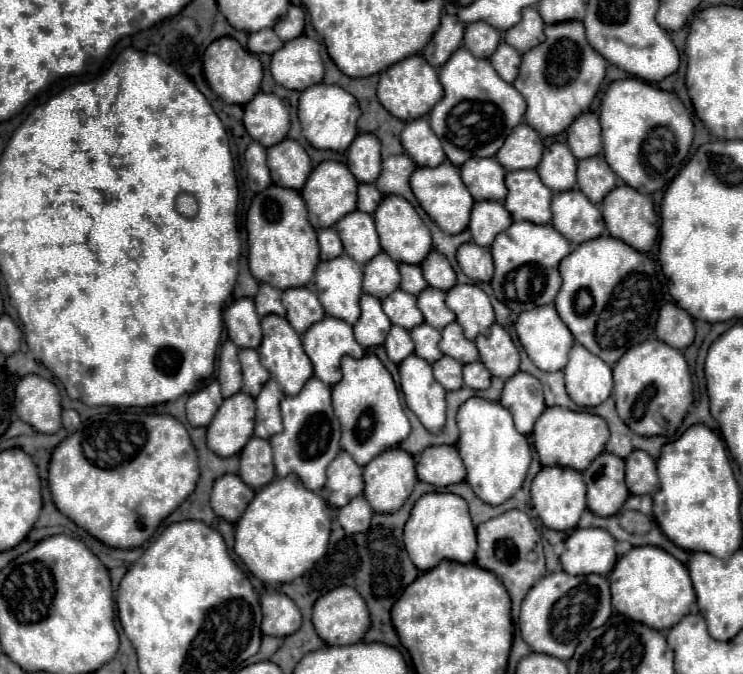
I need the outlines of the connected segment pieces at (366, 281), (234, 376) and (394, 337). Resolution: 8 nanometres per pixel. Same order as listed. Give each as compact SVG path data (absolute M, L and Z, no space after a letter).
M385 252L377 254L367 266L363 276L363 292L383 300L393 290L399 288L399 270L397 262L393 262Z
M225 342L221 348L221 356L219 356L219 384L221 384L221 394L223 398L229 398L233 394L237 394L243 386L243 378L241 378L241 366L237 360L239 348L233 346L233 342Z
M391 326L387 340L385 340L385 350L387 350L389 360L395 364L403 362L409 354L413 354L415 346L413 346L413 340L409 336L409 330L405 330L401 326Z

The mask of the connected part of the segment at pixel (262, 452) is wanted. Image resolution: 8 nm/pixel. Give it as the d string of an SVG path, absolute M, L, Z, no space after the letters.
M253 436L239 456L241 456L239 476L247 486L253 486L253 490L259 490L261 486L269 484L275 478L273 450L269 440Z

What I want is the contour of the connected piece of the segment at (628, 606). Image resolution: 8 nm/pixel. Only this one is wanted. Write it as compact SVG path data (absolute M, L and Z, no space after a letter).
M637 546L621 556L607 576L611 584L613 608L635 622L641 622L653 630L669 630L685 614L689 614L695 602L689 570L675 556L657 546Z

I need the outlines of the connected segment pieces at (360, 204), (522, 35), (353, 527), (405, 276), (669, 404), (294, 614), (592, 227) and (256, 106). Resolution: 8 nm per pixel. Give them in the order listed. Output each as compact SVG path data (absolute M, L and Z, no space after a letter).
M359 184L359 200L357 200L357 210L373 214L379 202L383 200L383 194L373 186L373 184Z
M525 8L521 22L505 32L505 42L509 42L513 48L517 48L521 54L525 54L533 46L539 46L545 40L543 28L545 28L545 24L543 24L539 12L535 8Z
M363 496L353 498L347 506L339 508L339 512L337 512L337 520L347 534L365 532L369 528L371 516L373 516L373 510L371 510L369 502L365 502Z
M399 264L401 270L401 290L409 292L409 294L419 294L421 290L425 290L427 282L421 274L419 266L411 266L411 264Z
M645 340L627 350L613 368L613 398L619 418L639 436L671 438L693 404L693 384L685 356L661 340Z
M279 592L261 594L263 608L263 634L269 636L289 636L301 628L301 612L297 604Z
M567 190L553 196L551 224L573 244L581 244L605 234L601 210L591 204L581 190Z
M259 92L253 102L245 104L243 124L255 142L269 148L287 138L289 110L275 94Z

